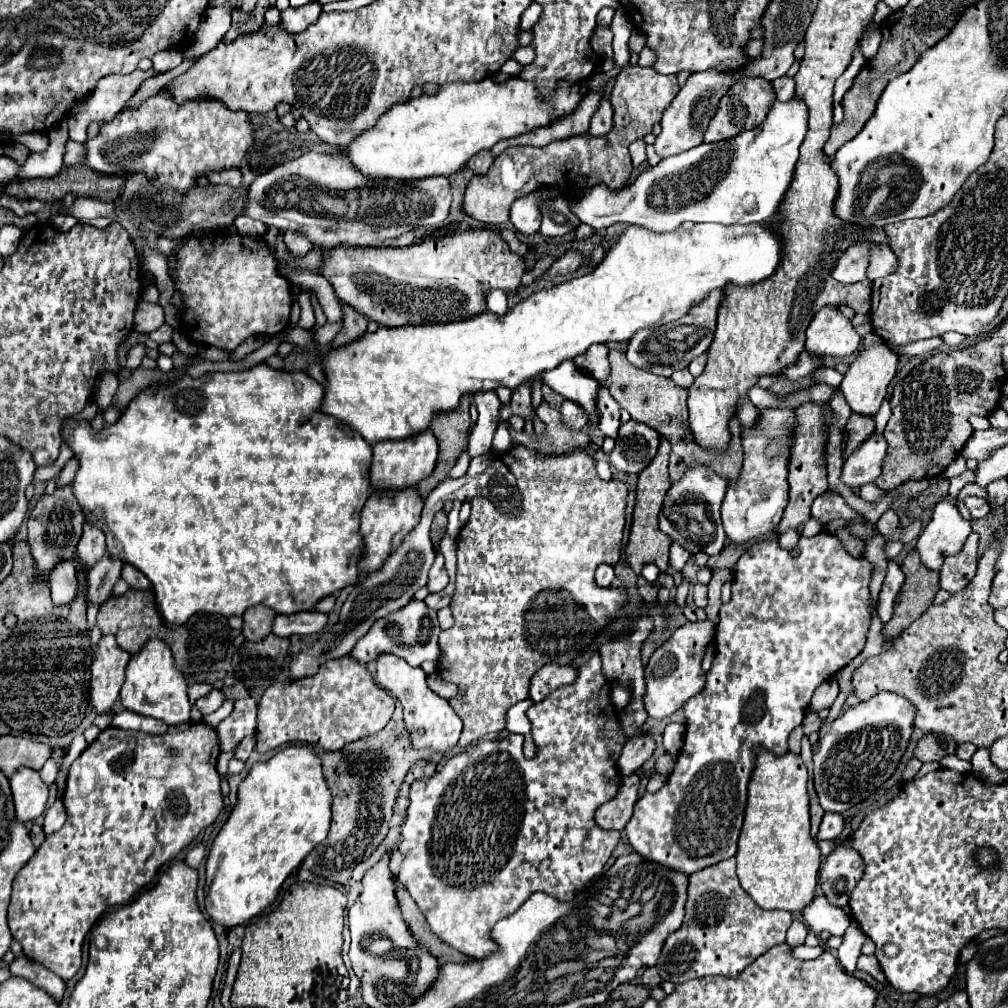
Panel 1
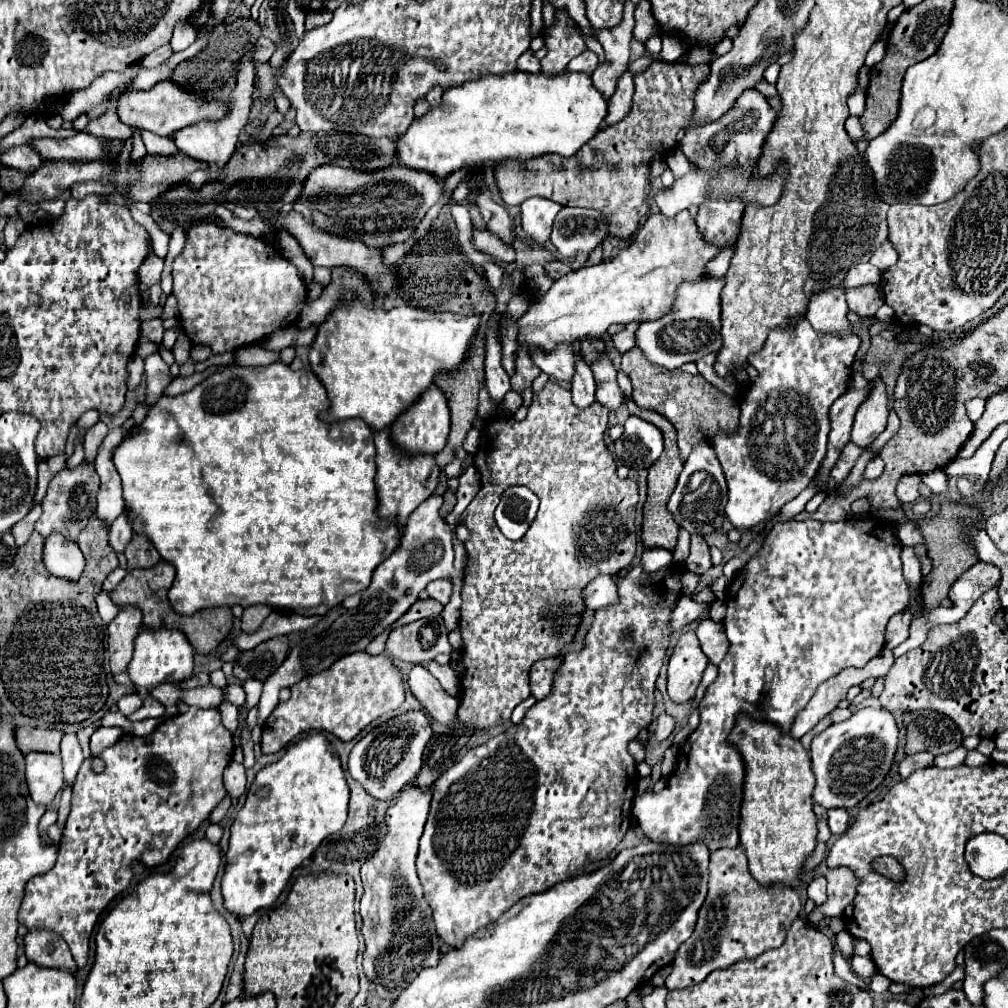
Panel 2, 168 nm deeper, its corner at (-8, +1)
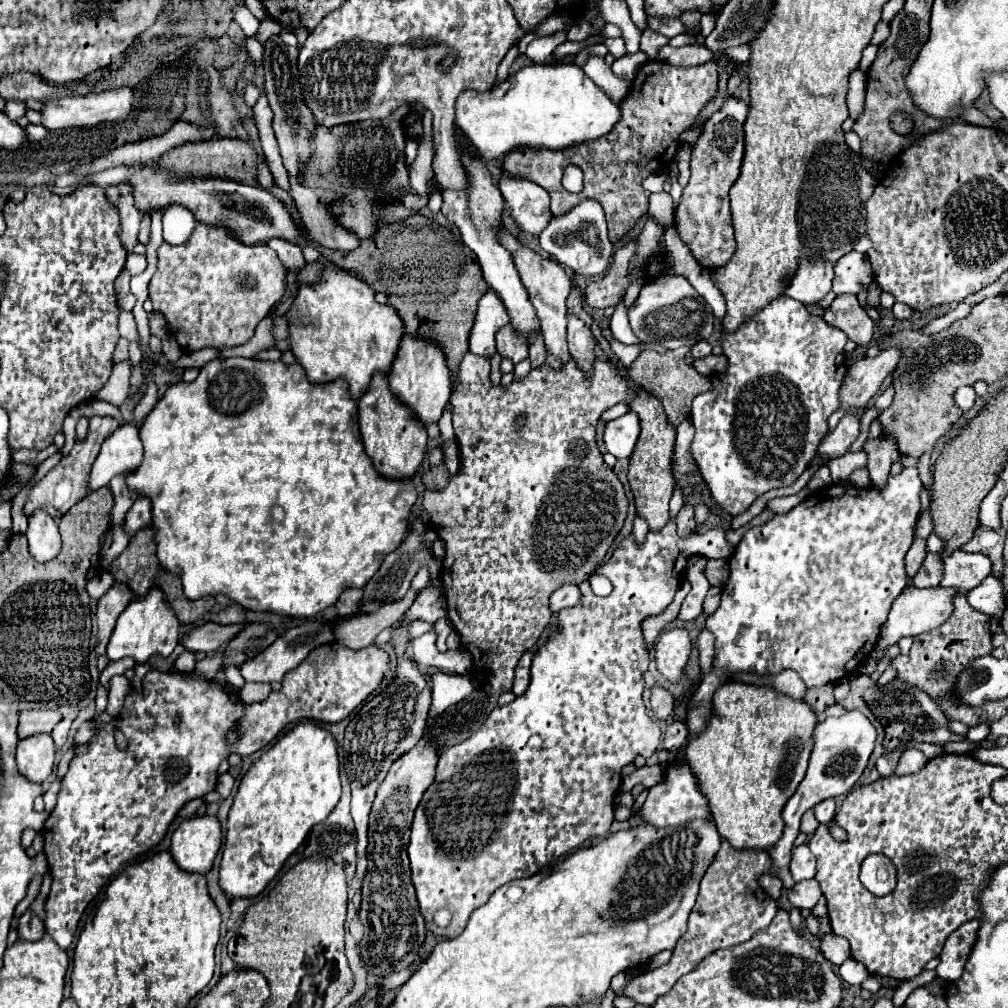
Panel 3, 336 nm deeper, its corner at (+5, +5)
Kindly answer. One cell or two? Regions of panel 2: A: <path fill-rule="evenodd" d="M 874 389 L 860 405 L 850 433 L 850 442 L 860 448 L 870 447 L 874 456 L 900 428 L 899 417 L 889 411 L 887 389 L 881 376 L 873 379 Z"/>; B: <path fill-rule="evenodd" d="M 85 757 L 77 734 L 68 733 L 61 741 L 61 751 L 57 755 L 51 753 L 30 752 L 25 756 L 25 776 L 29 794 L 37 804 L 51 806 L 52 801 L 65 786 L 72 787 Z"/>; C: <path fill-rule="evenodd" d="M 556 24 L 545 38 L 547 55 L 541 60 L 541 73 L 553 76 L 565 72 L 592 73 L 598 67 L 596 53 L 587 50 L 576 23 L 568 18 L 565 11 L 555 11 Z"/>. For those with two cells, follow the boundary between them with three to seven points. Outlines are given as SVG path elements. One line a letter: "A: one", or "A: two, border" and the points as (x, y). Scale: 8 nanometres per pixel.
A: two, border (889, 411), (884, 428), (868, 445)
B: two, border (60, 754), (62, 776), (65, 785)
C: two, border (586, 50), (573, 57), (565, 65), (565, 71)

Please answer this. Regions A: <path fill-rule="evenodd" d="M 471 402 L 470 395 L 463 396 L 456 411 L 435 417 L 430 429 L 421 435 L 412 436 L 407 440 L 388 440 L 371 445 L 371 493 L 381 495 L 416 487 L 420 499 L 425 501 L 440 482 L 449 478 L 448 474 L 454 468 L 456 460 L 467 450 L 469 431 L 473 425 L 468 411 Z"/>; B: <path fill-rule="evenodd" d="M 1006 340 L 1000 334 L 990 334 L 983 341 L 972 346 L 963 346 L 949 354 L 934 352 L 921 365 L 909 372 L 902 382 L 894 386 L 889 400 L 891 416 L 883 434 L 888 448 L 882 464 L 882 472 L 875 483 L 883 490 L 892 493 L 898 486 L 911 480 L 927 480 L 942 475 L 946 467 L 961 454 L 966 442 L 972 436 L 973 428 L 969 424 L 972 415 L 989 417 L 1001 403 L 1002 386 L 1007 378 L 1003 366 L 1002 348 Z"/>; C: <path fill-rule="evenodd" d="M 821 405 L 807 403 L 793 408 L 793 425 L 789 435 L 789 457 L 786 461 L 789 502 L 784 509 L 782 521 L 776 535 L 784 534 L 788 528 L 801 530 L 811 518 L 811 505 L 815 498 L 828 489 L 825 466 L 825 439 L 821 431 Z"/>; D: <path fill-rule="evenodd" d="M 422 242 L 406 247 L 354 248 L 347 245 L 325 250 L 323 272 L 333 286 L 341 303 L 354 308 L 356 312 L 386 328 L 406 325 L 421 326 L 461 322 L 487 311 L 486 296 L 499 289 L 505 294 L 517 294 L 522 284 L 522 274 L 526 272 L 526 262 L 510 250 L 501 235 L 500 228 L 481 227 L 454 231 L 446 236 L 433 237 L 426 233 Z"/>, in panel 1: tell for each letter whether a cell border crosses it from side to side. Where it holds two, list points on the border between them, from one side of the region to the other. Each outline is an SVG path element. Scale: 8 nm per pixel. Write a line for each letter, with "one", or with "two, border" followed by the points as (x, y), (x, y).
A: two, border (430, 429), (437, 443), (436, 461), (433, 470), (416, 486)
B: one
C: one
D: one

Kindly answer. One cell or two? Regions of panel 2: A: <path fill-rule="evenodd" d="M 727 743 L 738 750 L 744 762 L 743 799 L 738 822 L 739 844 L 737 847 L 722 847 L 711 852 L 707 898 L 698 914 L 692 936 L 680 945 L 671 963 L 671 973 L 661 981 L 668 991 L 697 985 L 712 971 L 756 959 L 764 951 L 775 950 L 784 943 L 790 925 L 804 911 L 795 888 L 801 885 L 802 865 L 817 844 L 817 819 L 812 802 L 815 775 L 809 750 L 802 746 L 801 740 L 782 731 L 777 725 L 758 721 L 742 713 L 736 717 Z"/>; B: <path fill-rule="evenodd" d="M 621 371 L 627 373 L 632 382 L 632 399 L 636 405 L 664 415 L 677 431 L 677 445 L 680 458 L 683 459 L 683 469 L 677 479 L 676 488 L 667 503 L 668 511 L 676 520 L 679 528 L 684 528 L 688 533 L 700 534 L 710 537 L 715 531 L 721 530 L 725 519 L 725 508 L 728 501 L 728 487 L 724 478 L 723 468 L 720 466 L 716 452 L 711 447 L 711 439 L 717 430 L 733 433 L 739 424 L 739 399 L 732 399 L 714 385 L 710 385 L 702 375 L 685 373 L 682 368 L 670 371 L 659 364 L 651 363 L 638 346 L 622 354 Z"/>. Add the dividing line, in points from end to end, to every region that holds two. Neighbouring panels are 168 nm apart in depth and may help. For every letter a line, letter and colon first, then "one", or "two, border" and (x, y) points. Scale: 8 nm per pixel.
A: two, border (739, 843), (746, 857), (749, 872), (759, 882), (764, 884), (781, 883), (794, 888)
B: two, border (709, 443), (707, 441), (696, 443), (684, 460)

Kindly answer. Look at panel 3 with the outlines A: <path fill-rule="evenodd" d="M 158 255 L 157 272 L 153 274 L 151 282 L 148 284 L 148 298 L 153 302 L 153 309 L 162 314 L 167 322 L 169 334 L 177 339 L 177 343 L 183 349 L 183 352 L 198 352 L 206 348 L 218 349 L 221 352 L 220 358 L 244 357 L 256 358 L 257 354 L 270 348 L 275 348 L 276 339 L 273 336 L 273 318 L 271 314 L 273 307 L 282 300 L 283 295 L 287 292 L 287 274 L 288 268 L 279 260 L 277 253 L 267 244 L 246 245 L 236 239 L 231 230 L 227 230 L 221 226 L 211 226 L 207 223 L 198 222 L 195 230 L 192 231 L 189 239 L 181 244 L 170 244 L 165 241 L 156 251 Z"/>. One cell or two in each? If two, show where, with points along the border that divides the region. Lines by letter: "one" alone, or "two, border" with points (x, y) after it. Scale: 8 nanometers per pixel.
A: two, border (268, 316), (265, 316), (256, 325), (253, 333), (243, 344), (219, 349)

